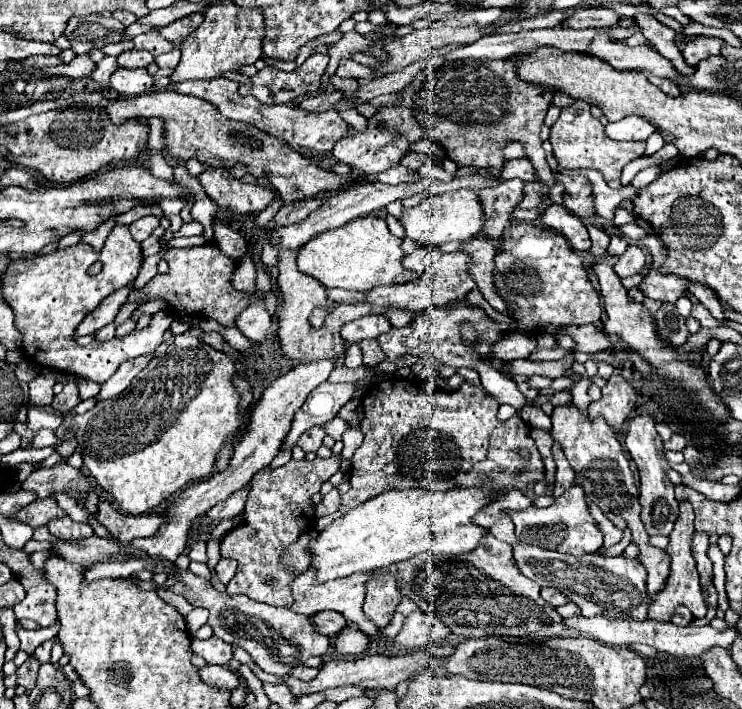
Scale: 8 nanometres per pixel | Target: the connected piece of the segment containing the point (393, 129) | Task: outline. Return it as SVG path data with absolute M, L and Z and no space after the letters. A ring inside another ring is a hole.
M383 106L379 112L367 120L369 126L365 132L357 132L351 128L351 136L339 140L333 148L333 156L337 162L347 164L351 170L357 168L357 172L365 176L375 176L379 172L385 172L387 168L395 166L401 156L409 150L409 144L425 138L425 128L411 116L409 108L399 106Z

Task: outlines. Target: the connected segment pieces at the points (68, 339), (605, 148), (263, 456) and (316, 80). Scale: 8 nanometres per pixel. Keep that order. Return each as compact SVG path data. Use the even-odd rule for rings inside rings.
M123 224L113 226L99 252L93 250L93 246L79 242L47 256L9 262L1 280L1 296L15 314L15 326L23 334L21 348L31 364L103 384L115 374L123 360L155 352L163 342L163 334L174 320L168 311L154 314L147 327L139 330L135 328L125 338L113 338L106 342L94 340L86 346L77 346L75 342L75 330L81 320L93 312L105 296L135 282L141 264L141 244L131 238L129 228ZM95 262L101 262L103 268L99 274L91 276L87 270Z
M575 100L571 106L561 110L559 120L551 126L553 154L563 168L597 168L605 180L613 180L621 176L621 170L627 162L641 158L645 150L645 142L615 142L603 136L603 124L591 116L589 104L583 100Z
M317 360L315 364L301 364L293 370L289 370L287 374L283 374L281 378L277 378L275 382L271 382L271 386L265 388L261 400L255 404L251 418L249 418L249 426L245 428L245 434L241 434L239 442L233 448L233 456L229 460L227 470L217 472L217 474L209 476L207 480L191 484L187 490L183 490L179 494L179 498L171 504L171 508L165 512L167 522L163 524L163 528L159 528L159 532L153 538L133 540L131 544L135 544L135 548L143 548L149 556L157 556L161 560L175 562L177 556L183 554L183 550L187 546L187 530L191 526L191 520L205 514L217 502L225 500L231 492L247 486L255 472L259 472L261 468L267 468L271 464L271 460L277 456L285 436L291 430L291 422L293 422L295 412L305 404L311 390L315 390L321 382L325 382L329 378L329 372L333 368L335 368L333 362Z
M315 53L293 72L267 66L259 70L249 84L239 86L239 94L253 96L261 104L289 104L299 96L315 96L321 88L321 76L328 62L328 55Z

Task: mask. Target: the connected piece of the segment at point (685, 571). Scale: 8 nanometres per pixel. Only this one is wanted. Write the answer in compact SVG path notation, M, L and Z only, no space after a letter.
M687 500L679 502L679 508L681 508L681 514L669 536L671 544L667 546L667 554L671 556L671 572L669 572L669 578L667 578L663 590L651 598L649 620L671 620L677 606L687 606L691 610L693 618L703 618L707 612L707 606L703 604L703 596L701 596L701 588L699 588L699 574L695 572L695 560L691 556L691 536L695 532L695 528L693 528L695 514Z

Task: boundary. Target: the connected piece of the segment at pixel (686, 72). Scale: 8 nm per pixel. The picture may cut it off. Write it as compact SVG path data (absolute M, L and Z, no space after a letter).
M637 16L639 26L643 36L647 38L647 42L651 42L655 46L655 50L665 56L673 68L683 74L683 76L693 76L695 68L689 68L679 52L679 48L675 46L675 30L667 28L665 24L661 24L659 20L655 20L653 16Z

